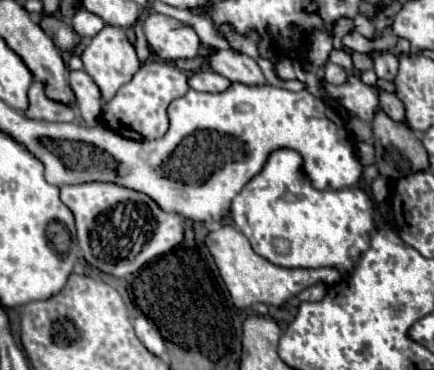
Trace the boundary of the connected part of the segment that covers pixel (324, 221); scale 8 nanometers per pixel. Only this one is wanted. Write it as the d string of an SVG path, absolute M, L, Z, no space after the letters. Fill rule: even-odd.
M277 149L269 155L263 171L255 175L231 203L237 229L249 239L253 251L279 267L337 267L343 277L351 275L359 257L367 251L369 231L375 227L375 205L357 187L317 191L303 173L297 151ZM273 239L287 239L289 253L277 253Z

